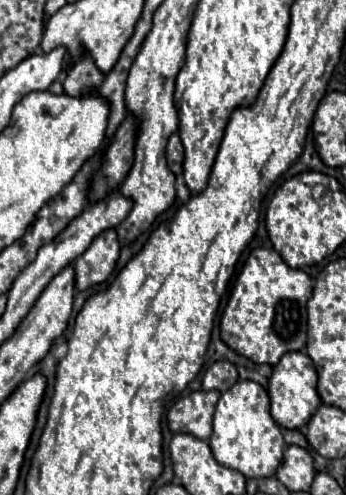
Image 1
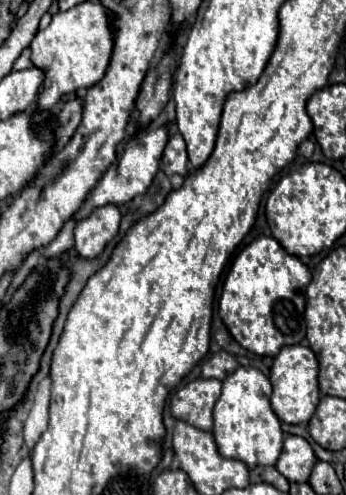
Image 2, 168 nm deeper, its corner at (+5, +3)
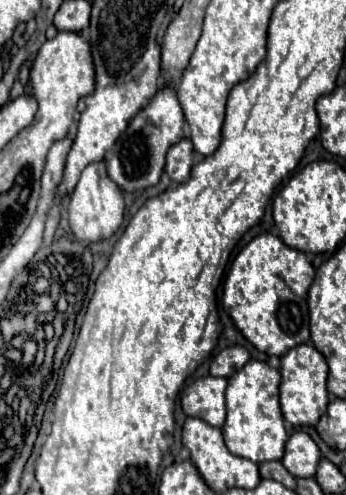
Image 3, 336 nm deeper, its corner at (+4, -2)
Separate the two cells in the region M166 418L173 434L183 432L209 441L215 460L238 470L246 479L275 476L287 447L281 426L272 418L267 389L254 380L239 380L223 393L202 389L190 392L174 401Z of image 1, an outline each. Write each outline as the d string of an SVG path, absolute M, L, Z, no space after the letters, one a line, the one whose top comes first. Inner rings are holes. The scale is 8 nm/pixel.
M239 380L221 393L213 417L209 445L219 464L238 470L246 479L275 476L287 445L281 426L272 418L267 389L254 380Z
M200 389L176 399L166 413L171 432L193 434L196 438L209 441L220 395L219 390Z

